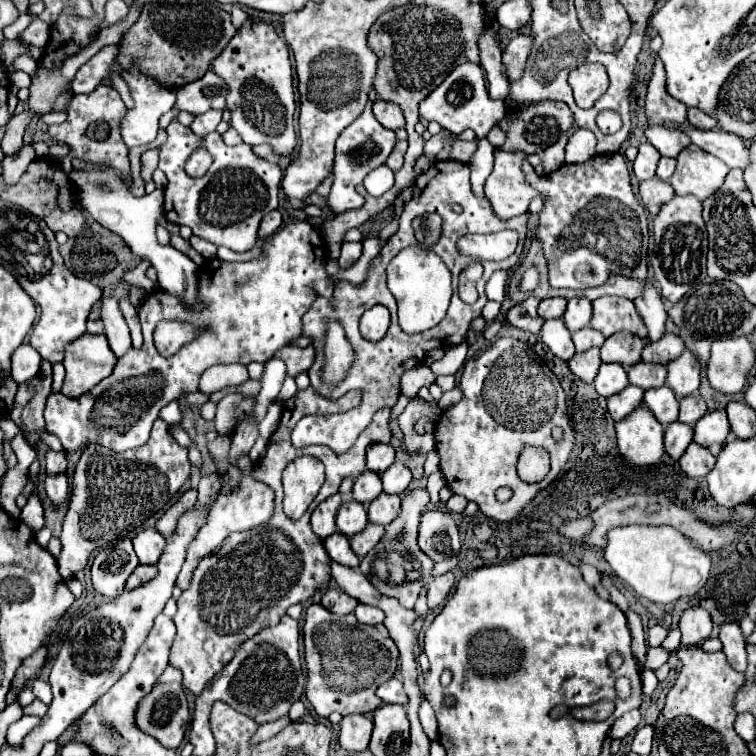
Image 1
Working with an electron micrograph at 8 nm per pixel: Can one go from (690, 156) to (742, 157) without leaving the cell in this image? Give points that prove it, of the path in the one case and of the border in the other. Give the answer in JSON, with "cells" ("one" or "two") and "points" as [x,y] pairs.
{"cells":"two","points":[[691,143],[717,156],[731,169]]}

